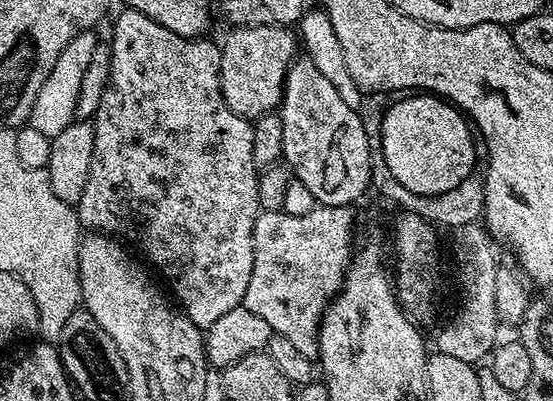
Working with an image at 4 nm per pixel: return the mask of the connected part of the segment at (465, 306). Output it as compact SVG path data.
M478 221L465 224L450 231L451 242L455 245L455 258L459 261L459 282L463 285L463 303L455 319L435 338L434 349L445 356L454 356L472 364L486 359L497 345L501 323L493 300L495 288L495 250L491 236Z

